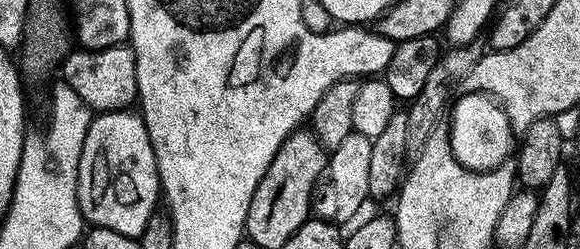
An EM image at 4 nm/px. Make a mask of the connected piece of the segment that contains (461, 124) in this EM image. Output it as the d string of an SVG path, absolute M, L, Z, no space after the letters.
M470 93L459 95L450 110L450 118L452 120L448 124L449 142L451 150L454 152L455 158L460 164L468 170L476 173L484 173L487 170L499 169L505 162L507 156L511 155L514 148L514 131L509 124L507 111L492 97L487 94Z

